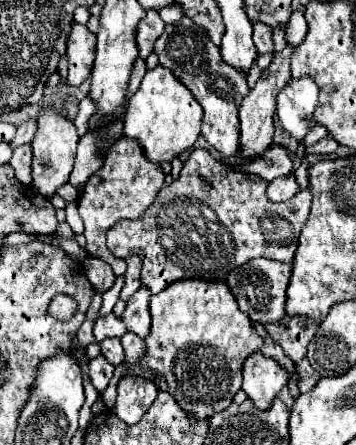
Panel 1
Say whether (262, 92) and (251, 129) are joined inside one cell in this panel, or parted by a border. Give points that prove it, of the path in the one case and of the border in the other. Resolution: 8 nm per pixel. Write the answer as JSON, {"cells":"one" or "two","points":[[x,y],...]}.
{"cells":"one","points":[[255,109]]}

